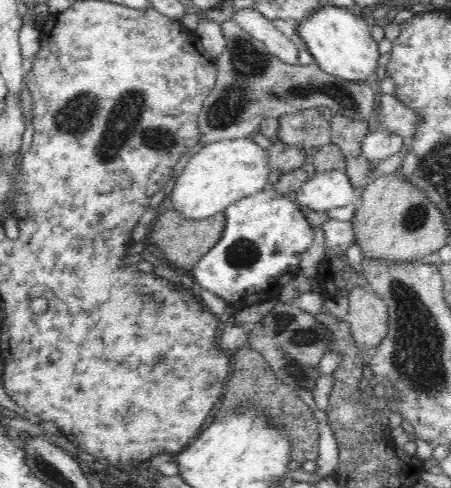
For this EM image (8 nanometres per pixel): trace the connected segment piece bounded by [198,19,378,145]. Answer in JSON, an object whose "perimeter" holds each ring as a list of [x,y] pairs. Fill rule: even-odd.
{"perimeter":[[[229,19],[221,23],[222,34],[225,36],[225,50],[216,59],[218,67],[216,82],[208,96],[204,98],[203,108],[198,116],[200,127],[200,141],[207,145],[220,140],[236,140],[236,138],[251,137],[258,132],[258,127],[264,117],[274,117],[294,114],[306,109],[316,109],[326,106],[344,117],[356,121],[366,121],[376,112],[378,90],[366,81],[348,81],[324,72],[317,63],[308,65],[290,65],[283,63],[278,57],[270,54],[266,45],[248,34],[234,20]]]}

